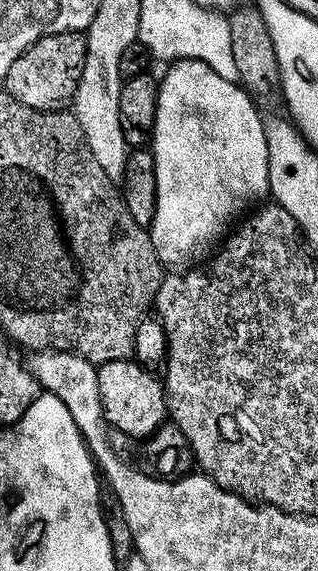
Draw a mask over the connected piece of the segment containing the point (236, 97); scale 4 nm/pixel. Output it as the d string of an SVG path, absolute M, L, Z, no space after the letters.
M200 57L181 58L171 63L165 70L168 71L165 72L164 79L161 77L158 82L156 92L156 115L154 116L154 128L152 129L150 139L150 149L154 156L154 176L156 177L156 207L154 208L154 220L150 227L150 233L152 243L154 244L154 252L160 257L161 263L168 265L169 262L169 264L172 265L169 267L180 268L185 264L199 263L196 261L198 261L204 253L207 255L209 251L229 233L233 223L235 223L249 207L259 203L261 201L261 199L259 200L260 197L265 197L265 195L268 194L268 153L266 152L264 118L262 114L256 111L254 104L256 102L254 101L253 95L245 90L242 85L226 80L222 76L218 76L218 72L214 72L214 68L210 68L210 64L203 62Z

